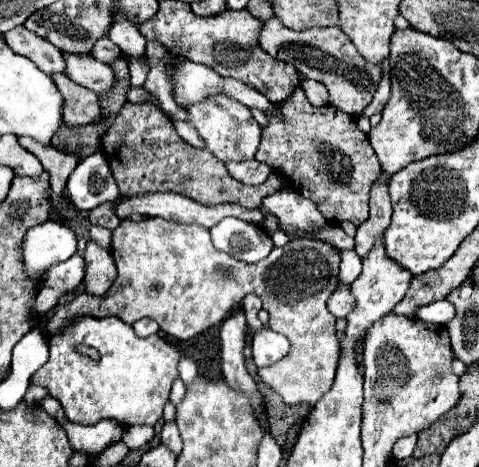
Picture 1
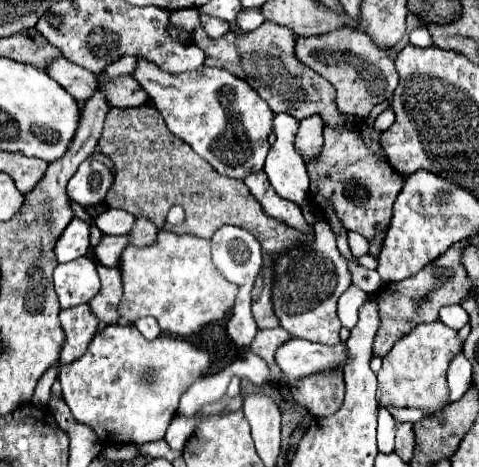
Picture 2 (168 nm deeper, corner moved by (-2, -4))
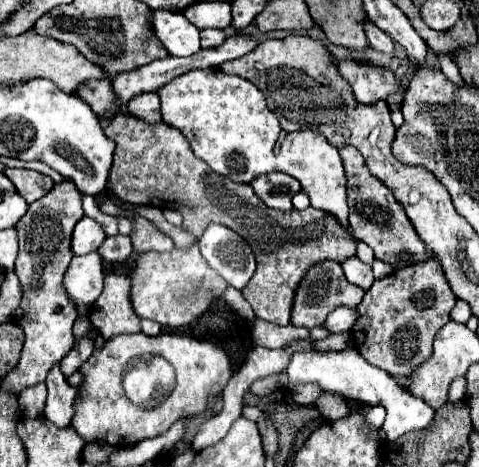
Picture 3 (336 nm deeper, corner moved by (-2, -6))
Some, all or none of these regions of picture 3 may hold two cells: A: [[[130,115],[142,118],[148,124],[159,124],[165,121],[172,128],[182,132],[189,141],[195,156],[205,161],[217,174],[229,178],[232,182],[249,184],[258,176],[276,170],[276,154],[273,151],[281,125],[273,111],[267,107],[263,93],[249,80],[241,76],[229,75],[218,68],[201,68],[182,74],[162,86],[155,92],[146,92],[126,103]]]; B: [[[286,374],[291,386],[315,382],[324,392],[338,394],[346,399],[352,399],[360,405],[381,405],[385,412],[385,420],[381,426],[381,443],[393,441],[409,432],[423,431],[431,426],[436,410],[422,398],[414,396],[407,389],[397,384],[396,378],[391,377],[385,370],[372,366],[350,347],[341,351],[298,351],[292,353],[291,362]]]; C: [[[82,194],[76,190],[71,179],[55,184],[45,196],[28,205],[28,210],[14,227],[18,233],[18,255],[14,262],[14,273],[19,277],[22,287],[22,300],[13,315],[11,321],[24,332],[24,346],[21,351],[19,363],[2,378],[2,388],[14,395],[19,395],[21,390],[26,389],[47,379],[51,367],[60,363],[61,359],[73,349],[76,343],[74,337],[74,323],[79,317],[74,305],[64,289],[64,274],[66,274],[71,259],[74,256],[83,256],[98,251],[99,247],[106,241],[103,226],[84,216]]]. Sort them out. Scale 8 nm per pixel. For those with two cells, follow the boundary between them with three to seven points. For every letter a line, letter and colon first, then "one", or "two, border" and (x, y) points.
A: two, border (157, 93), (160, 107), (162, 120)
B: one
C: two, border (84, 217), (74, 226), (71, 234), (70, 245), (71, 252), (74, 255)

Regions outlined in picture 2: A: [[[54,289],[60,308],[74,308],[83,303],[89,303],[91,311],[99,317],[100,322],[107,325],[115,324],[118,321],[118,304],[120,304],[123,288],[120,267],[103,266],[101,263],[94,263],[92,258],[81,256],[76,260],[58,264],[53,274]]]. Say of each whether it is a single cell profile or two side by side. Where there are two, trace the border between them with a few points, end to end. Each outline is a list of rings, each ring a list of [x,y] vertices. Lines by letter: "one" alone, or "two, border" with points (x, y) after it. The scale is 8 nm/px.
A: two, border (96, 264), (99, 288), (89, 302)

